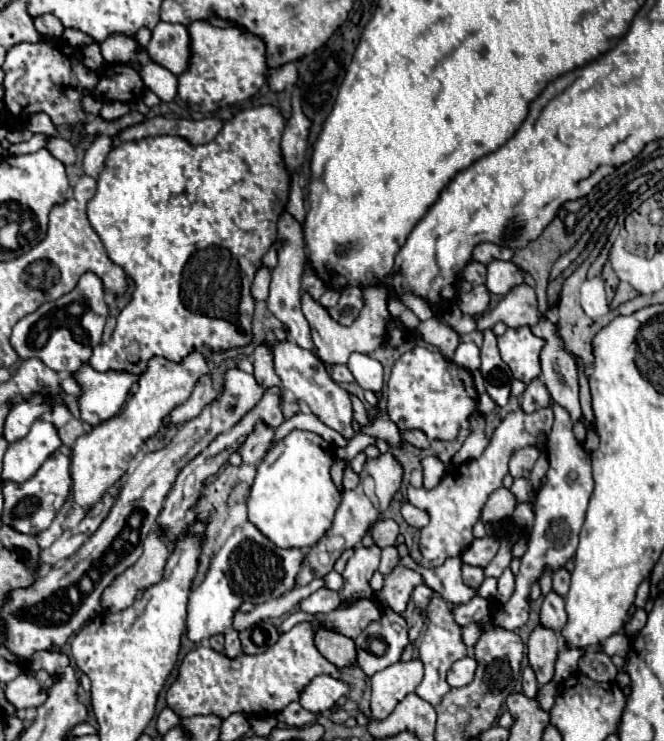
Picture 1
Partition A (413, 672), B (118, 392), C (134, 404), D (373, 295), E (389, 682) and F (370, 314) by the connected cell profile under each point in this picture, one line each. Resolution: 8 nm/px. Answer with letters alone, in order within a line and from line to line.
A E
B
C
D F

